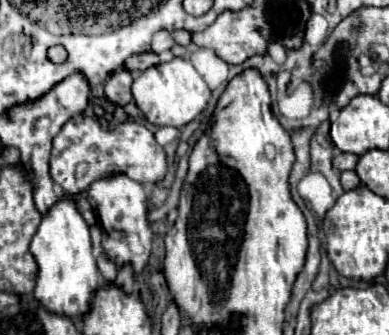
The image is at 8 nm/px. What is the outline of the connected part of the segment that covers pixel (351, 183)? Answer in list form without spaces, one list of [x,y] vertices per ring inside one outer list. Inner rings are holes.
[[[342,172],[340,182],[342,182],[344,190],[354,190],[360,186],[360,178],[356,176],[356,172]]]

